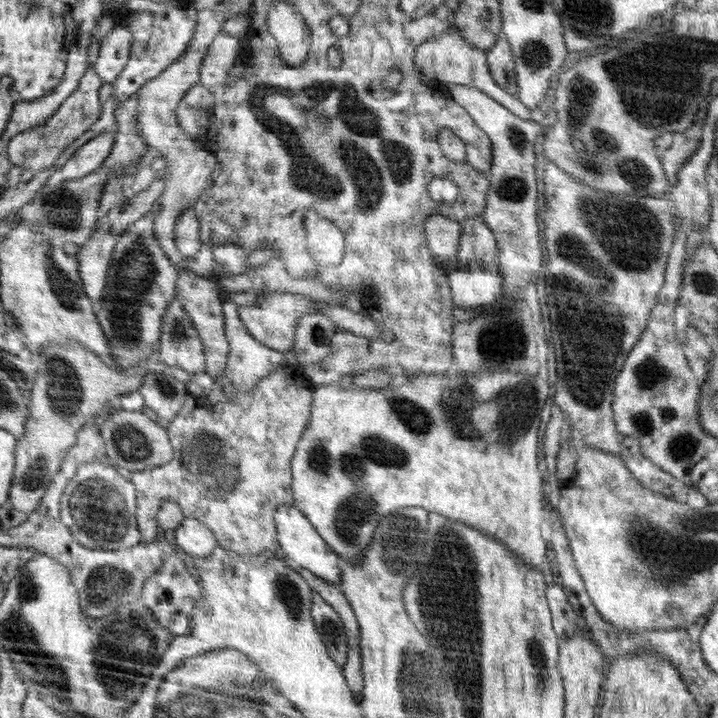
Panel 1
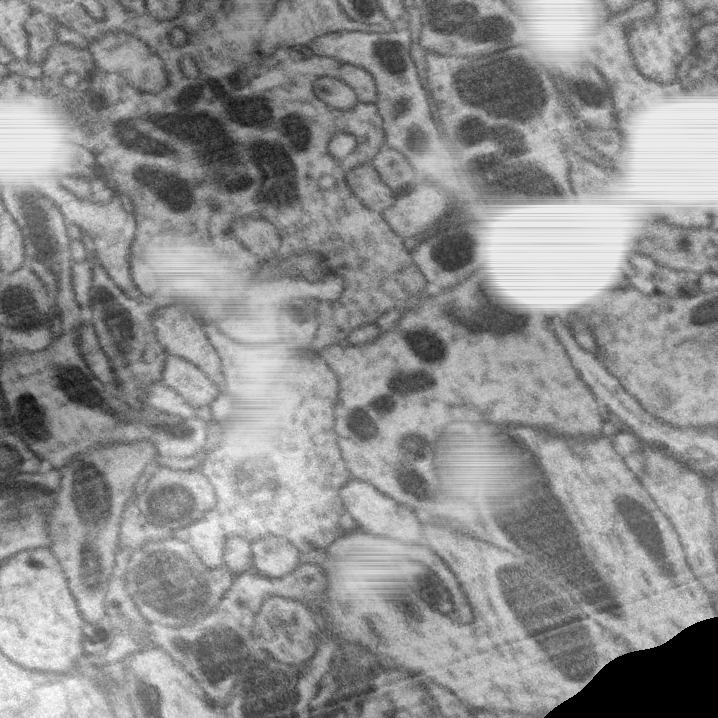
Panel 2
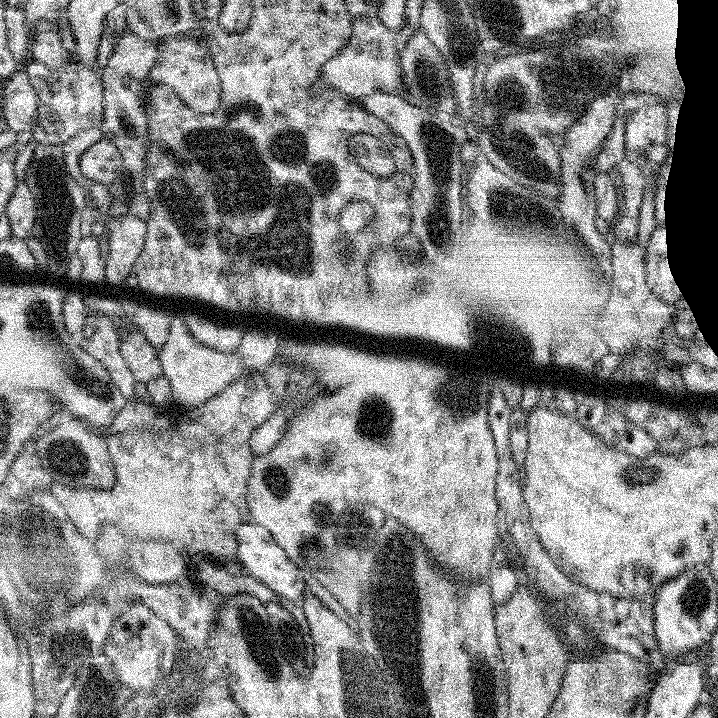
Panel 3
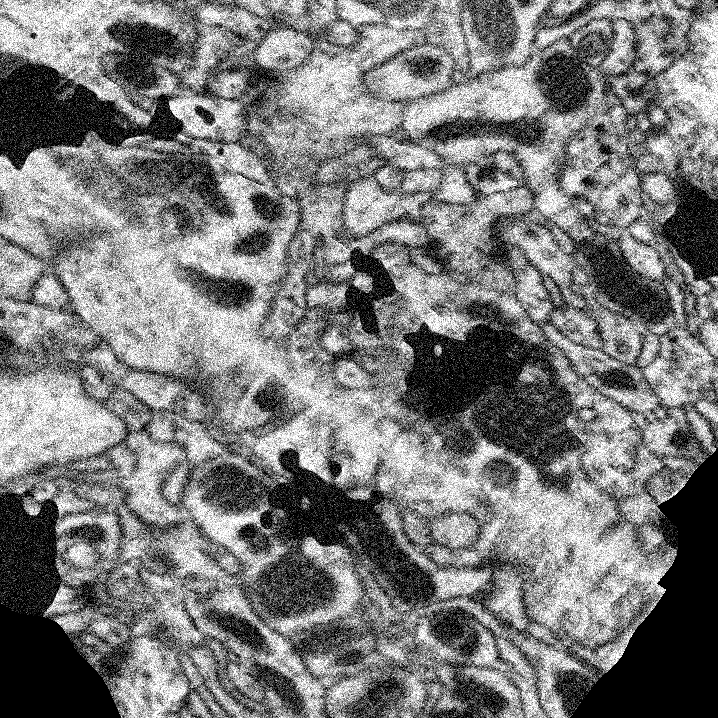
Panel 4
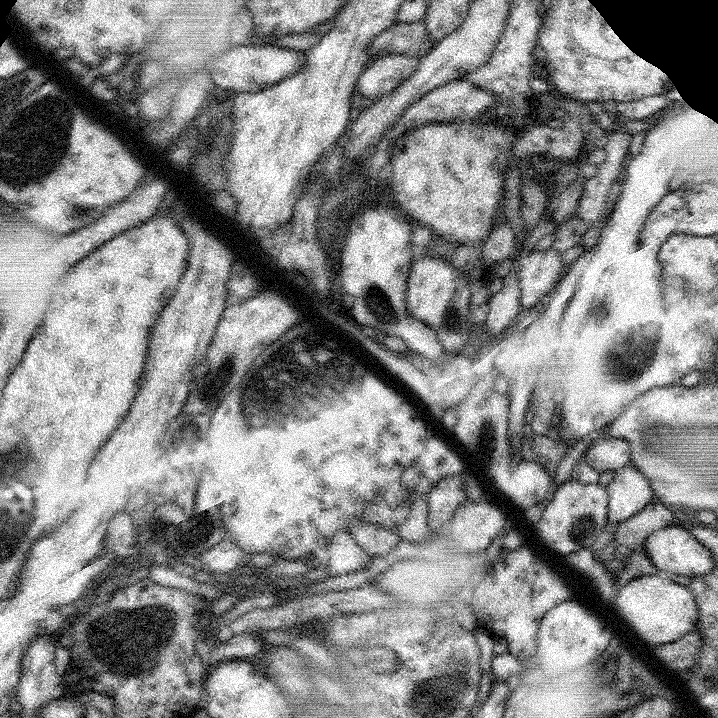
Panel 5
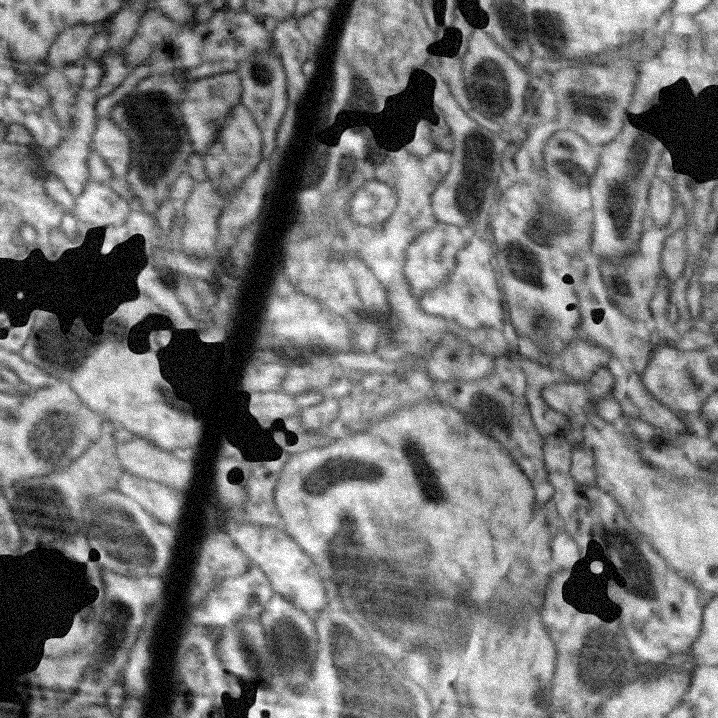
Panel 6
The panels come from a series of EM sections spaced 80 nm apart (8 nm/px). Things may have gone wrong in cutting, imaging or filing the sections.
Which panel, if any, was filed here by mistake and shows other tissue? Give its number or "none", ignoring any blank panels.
5

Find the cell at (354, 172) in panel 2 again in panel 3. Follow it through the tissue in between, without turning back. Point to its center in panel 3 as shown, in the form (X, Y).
(392, 278)

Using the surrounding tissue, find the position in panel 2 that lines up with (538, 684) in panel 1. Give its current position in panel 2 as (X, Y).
(644, 533)

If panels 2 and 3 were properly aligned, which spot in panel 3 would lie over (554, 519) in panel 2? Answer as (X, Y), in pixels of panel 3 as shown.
(409, 630)

